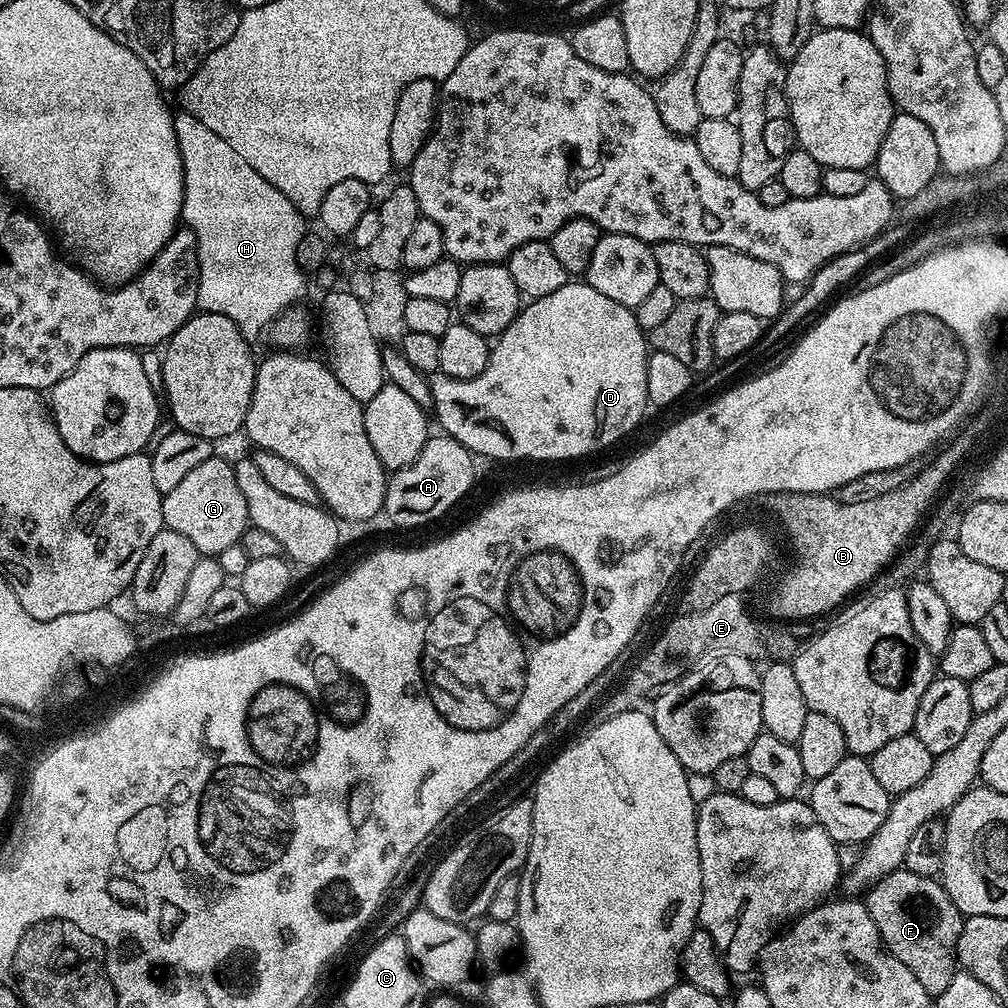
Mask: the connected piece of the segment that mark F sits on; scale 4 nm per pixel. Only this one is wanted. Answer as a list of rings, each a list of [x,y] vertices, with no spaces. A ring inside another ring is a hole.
[[[901,866],[886,874],[879,882],[873,884],[866,892],[866,903],[870,910],[870,918],[874,918],[874,926],[878,926],[878,934],[888,951],[902,962],[902,966],[910,966],[914,978],[922,982],[922,990],[929,992],[932,997],[938,997],[946,986],[950,986],[950,978],[958,970],[956,951],[958,950],[958,938],[962,934],[962,926],[965,915],[950,902],[950,894],[946,894],[943,883],[939,879],[914,874]]]

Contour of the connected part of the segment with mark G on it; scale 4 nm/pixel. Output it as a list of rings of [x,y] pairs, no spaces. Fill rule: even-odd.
[[[213,454],[206,458],[206,462],[202,462],[202,466],[190,470],[190,474],[186,474],[186,478],[182,478],[182,482],[174,486],[174,490],[163,493],[163,498],[164,527],[190,538],[190,542],[194,542],[196,549],[203,555],[215,558],[219,552],[226,550],[226,546],[240,543],[242,534],[250,527],[246,498],[243,497],[242,490],[238,490],[238,478],[234,478],[233,461],[223,460],[220,454]]]

